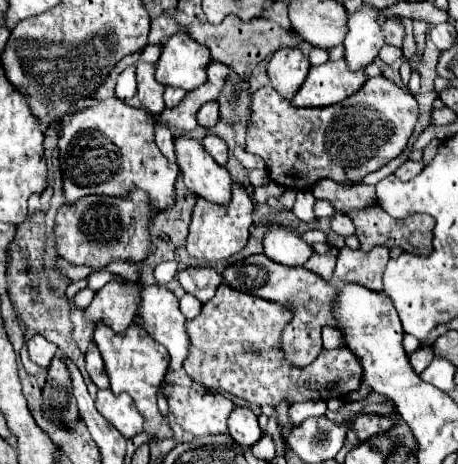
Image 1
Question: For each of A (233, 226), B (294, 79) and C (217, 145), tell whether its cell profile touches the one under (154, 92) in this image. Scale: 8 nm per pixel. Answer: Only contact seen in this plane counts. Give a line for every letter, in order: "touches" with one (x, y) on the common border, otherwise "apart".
A: apart
B: apart
C: apart

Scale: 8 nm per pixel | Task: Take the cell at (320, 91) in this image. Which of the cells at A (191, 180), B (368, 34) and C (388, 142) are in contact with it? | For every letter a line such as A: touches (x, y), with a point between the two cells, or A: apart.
A: apart
B: touches (348, 67)
C: touches (328, 105)

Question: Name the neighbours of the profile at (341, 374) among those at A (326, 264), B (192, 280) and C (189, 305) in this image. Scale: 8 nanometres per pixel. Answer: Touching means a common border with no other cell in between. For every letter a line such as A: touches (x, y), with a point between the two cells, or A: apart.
A: apart
B: touches (214, 294)
C: touches (197, 315)

